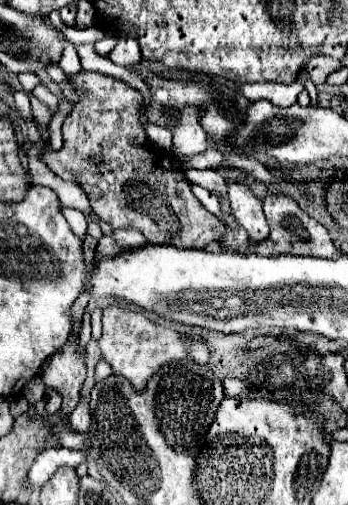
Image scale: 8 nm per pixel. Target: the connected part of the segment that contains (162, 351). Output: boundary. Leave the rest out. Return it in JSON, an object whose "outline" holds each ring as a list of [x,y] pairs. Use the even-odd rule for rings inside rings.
{"outline":[[[110,305],[102,313],[102,357],[112,365],[116,375],[124,375],[134,389],[144,389],[148,379],[168,361],[188,357],[186,345],[180,341],[180,333],[146,319],[142,313],[132,313],[128,309]]]}

